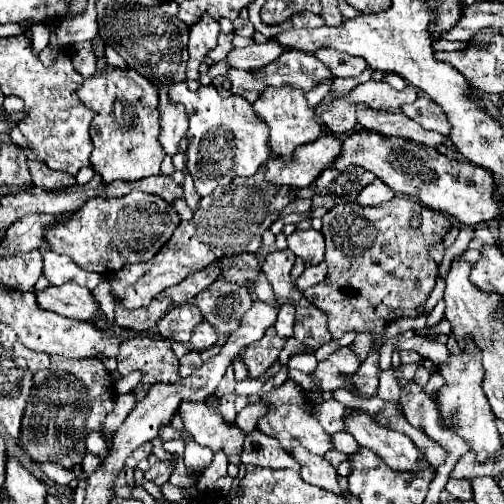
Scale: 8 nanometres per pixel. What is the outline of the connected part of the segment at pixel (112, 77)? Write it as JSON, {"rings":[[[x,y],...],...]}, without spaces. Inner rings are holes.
{"rings":[[[104,68],[92,78],[86,78],[84,86],[78,90],[78,98],[90,110],[94,110],[94,120],[90,124],[90,138],[94,144],[90,166],[102,176],[104,186],[114,180],[142,180],[160,174],[160,164],[164,160],[162,146],[158,142],[160,134],[160,112],[158,112],[158,90],[136,70]]]}

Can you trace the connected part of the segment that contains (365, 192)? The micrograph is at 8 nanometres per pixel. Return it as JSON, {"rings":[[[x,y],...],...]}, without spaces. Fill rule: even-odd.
{"rings":[[[374,180],[372,184],[368,184],[366,188],[362,188],[362,192],[358,194],[358,204],[362,206],[378,206],[382,202],[388,202],[390,198],[394,198],[394,190],[388,188],[382,180]]]}

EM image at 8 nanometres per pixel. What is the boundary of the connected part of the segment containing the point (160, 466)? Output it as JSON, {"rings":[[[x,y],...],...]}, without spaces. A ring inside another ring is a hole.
{"rings":[[[156,462],[154,466],[150,466],[148,472],[144,472],[144,478],[150,480],[150,482],[154,482],[156,486],[162,486],[162,484],[168,482],[172,470],[174,470],[174,468],[172,468],[170,464],[166,464],[166,462]]]}

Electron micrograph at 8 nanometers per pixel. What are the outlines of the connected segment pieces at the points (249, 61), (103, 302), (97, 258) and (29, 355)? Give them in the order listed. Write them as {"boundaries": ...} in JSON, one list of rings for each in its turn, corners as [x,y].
{"boundaries":[[[[270,38],[268,42],[264,44],[252,44],[252,46],[246,46],[246,48],[234,48],[230,54],[228,54],[228,62],[234,66],[234,68],[240,68],[240,70],[254,70],[254,68],[262,68],[270,62],[274,62],[280,54],[284,54],[288,48],[282,48],[274,38]]],[[[108,281],[99,284],[94,290],[91,291],[91,293],[94,296],[96,302],[100,304],[100,308],[103,311],[106,320],[108,320],[109,329],[111,329],[115,322],[115,302],[111,295]]],[[[130,192],[128,196],[116,198],[116,200],[92,198],[82,206],[82,210],[72,214],[70,220],[60,220],[58,224],[52,222],[50,228],[46,228],[46,244],[52,252],[70,256],[80,268],[98,272],[102,276],[110,276],[110,272],[118,272],[118,268],[122,268],[122,264],[150,260],[170,240],[170,236],[178,224],[180,224],[180,218],[170,202],[166,202],[158,196],[152,196],[152,194]]],[[[16,342],[14,344],[14,350],[28,362],[28,368],[32,370],[32,372],[38,372],[38,370],[44,370],[44,368],[48,368],[50,366],[50,356],[48,354],[42,354],[42,352],[34,352],[34,350],[30,350],[30,348],[26,348],[26,346],[22,346],[20,342]]]]}

